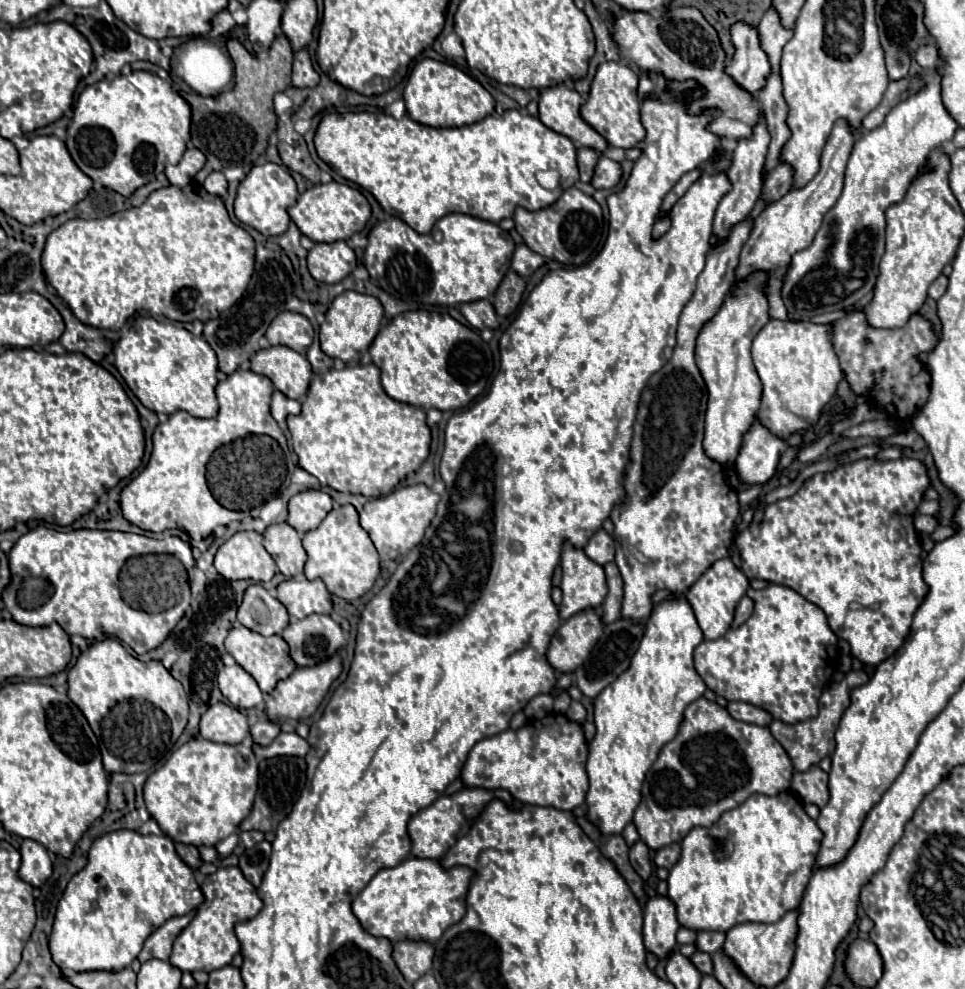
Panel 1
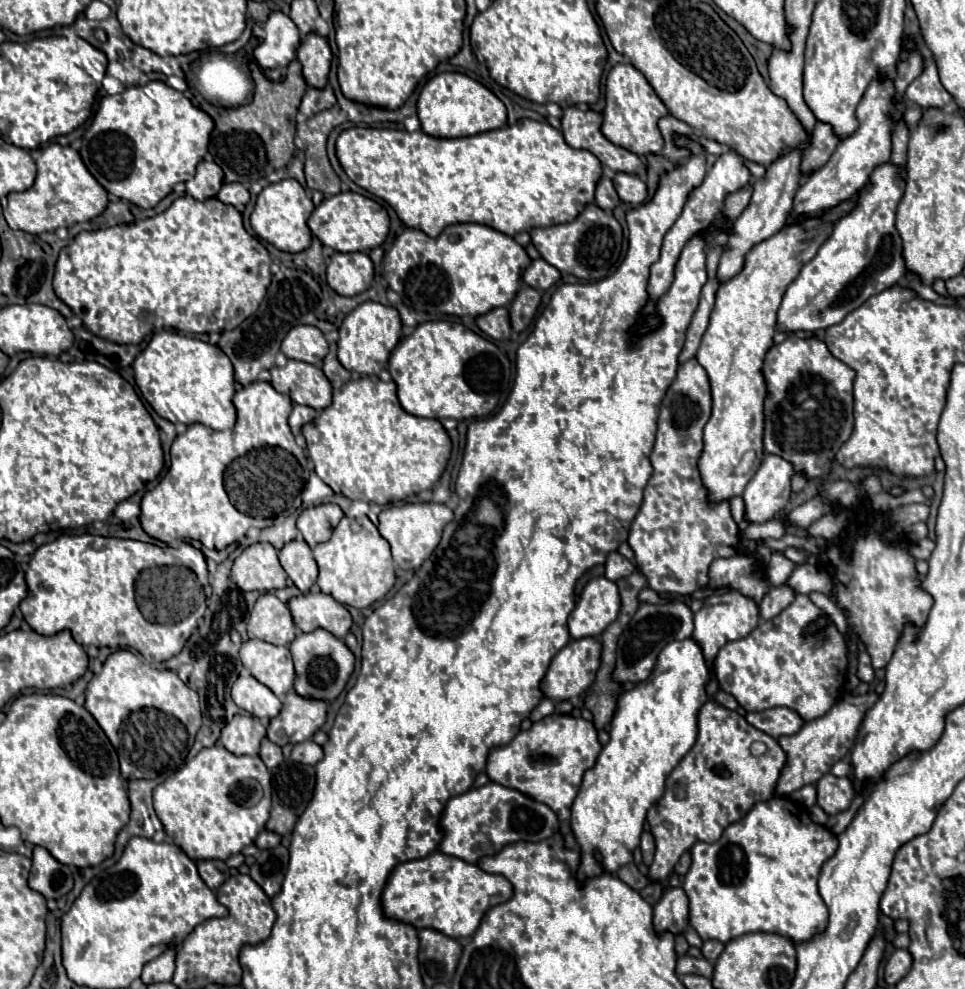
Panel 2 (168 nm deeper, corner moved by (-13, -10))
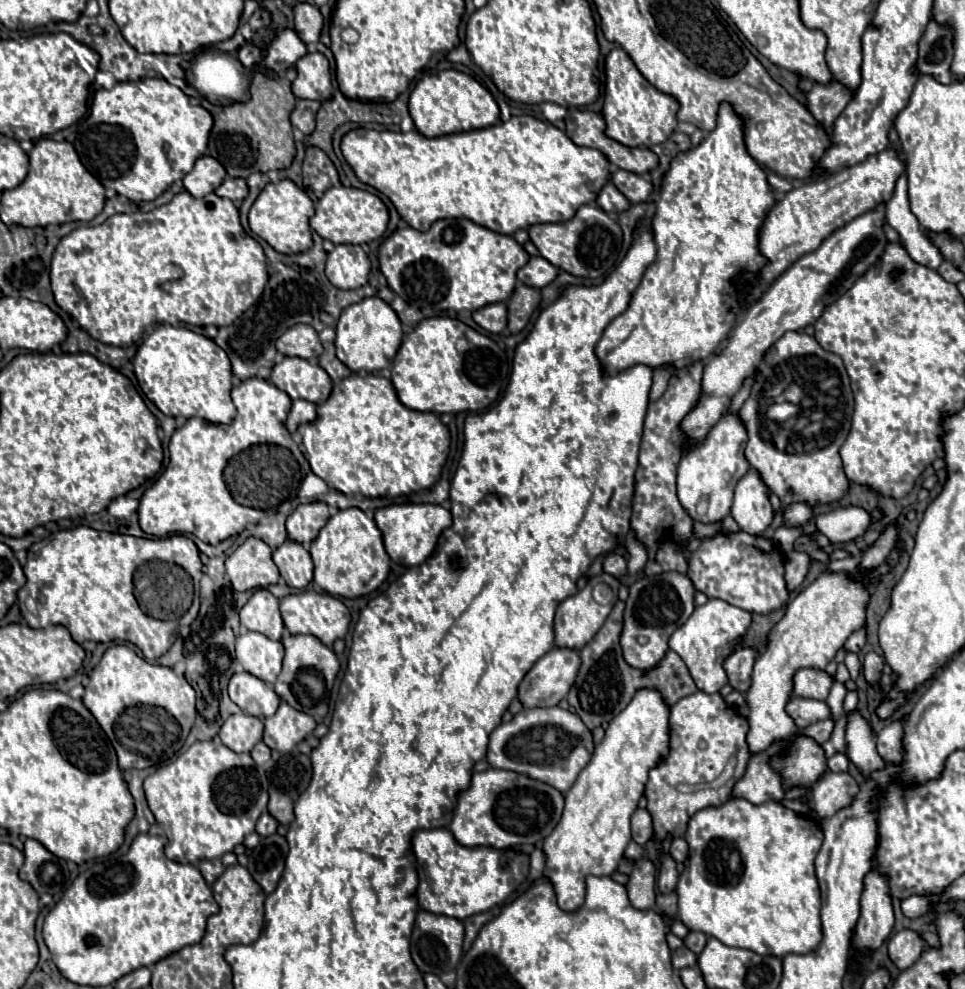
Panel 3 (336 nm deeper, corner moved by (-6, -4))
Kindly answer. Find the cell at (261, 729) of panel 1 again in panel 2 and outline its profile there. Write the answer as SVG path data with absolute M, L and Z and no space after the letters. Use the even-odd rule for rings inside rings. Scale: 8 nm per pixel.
M264 739L262 747L260 747L260 759L266 763L268 769L272 769L272 767L276 767L284 759L282 757L282 749L276 743L272 743L270 739Z

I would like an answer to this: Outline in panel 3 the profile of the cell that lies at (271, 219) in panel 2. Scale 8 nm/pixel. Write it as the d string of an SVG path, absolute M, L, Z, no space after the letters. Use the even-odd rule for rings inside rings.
M291 179L267 183L249 211L249 227L279 253L307 251L313 245L309 217L315 213L313 201Z

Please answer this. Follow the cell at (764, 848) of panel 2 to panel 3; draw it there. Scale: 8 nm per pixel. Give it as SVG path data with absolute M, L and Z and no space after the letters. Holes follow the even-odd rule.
M735 797L721 807L709 807L693 815L687 825L685 841L689 843L689 859L677 883L677 897L679 919L691 931L701 931L731 947L743 947L773 957L809 953L821 943L821 897L813 859L821 847L823 831L815 819L799 817L775 799L753 805L747 799Z

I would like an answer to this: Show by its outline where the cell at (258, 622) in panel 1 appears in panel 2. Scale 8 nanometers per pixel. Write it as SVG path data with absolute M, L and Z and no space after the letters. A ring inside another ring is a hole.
M264 593L252 609L248 633L272 645L288 645L296 637L296 625L286 603L272 593Z

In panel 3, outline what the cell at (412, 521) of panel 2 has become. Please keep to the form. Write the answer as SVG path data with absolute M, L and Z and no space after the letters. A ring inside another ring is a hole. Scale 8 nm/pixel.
M401 503L401 505L389 505L377 509L375 523L383 533L383 541L389 557L399 565L413 567L413 565L421 565L433 553L433 547L437 545L441 531L447 529L451 523L451 513L445 507L433 503Z

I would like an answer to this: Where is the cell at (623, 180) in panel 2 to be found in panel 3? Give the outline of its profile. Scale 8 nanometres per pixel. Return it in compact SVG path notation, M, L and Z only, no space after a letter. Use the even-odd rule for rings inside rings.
M623 169L613 171L611 181L631 203L647 201L647 197L653 191L653 185L649 179L637 175L637 173L631 173L631 171L623 171Z

